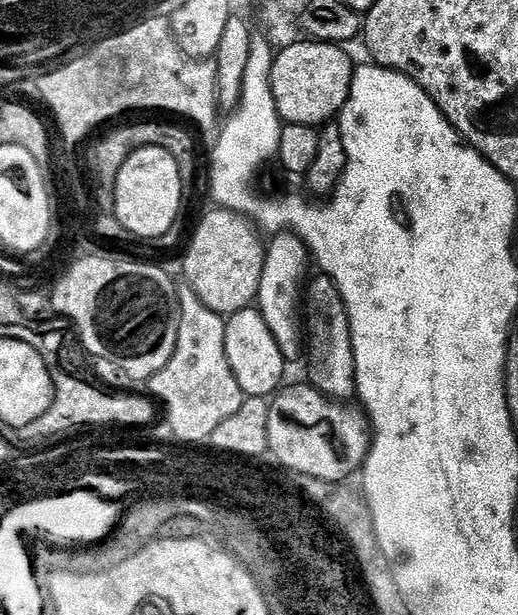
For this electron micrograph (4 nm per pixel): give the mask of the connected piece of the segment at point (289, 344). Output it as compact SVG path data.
M281 231L274 235L266 245L262 279L257 293L256 307L270 328L279 350L286 363L293 364L303 354L301 337L300 308L307 275L307 266L311 264L311 255L297 234Z

